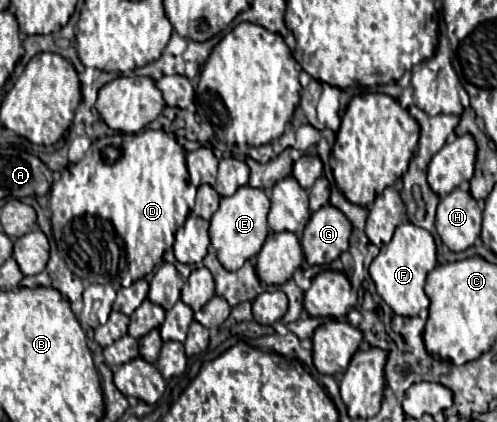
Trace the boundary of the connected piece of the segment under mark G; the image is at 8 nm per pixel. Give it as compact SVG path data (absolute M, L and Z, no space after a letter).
M331 204L323 206L323 210L311 214L311 220L301 236L305 260L317 266L331 264L341 256L341 252L347 250L349 236L351 222L345 218L345 214Z

